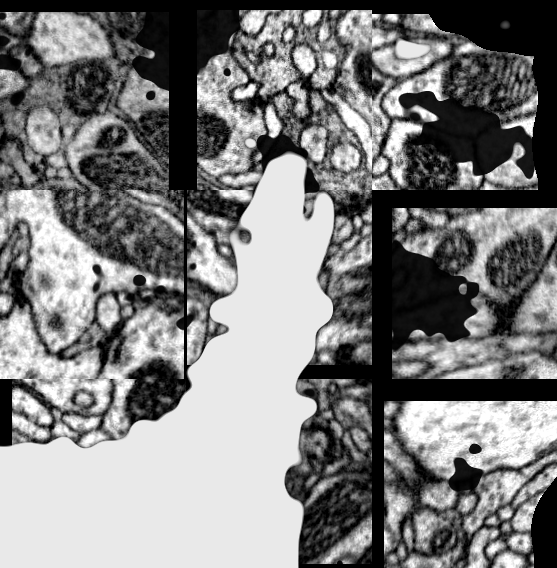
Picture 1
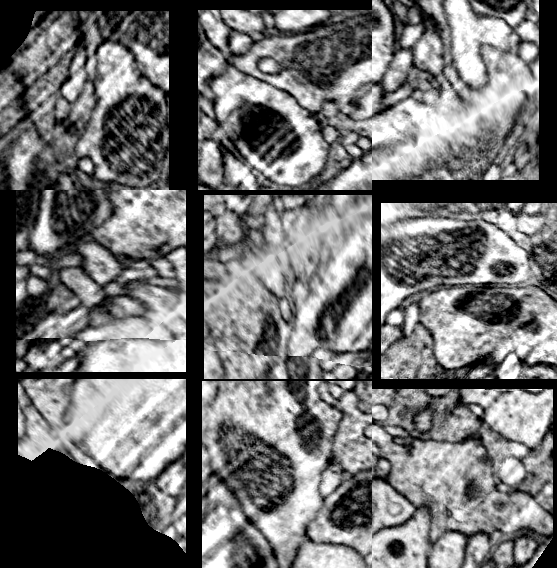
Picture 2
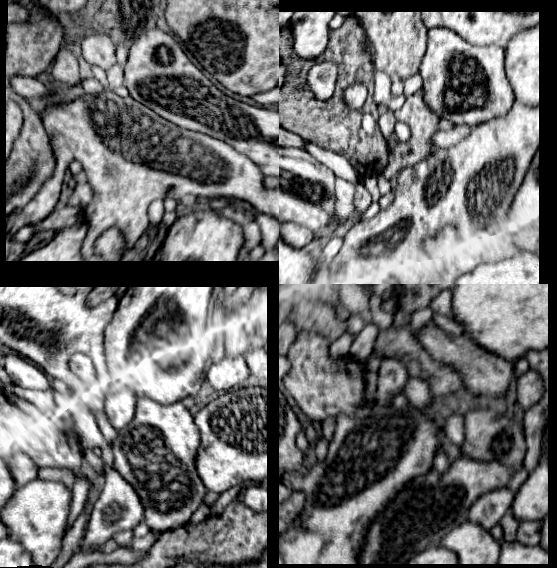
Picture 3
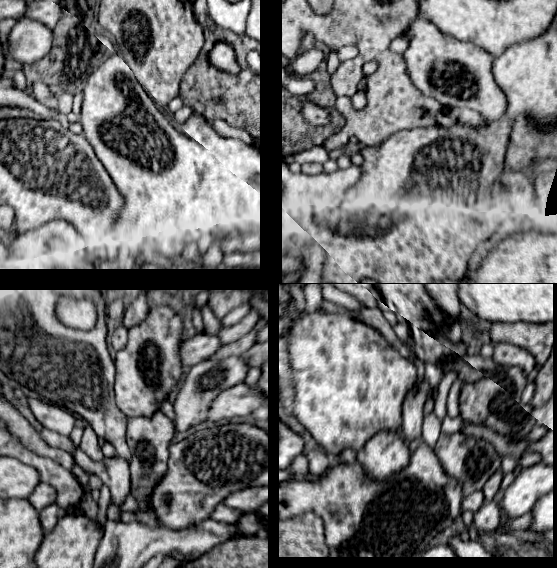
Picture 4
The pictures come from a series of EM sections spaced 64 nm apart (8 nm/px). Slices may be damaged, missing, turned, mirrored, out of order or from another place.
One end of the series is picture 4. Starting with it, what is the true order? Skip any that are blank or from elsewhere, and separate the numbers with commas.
4, 2, 3, 1

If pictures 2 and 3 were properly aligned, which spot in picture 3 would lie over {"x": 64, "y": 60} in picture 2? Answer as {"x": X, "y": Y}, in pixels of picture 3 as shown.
{"x": 241, "y": 521}

